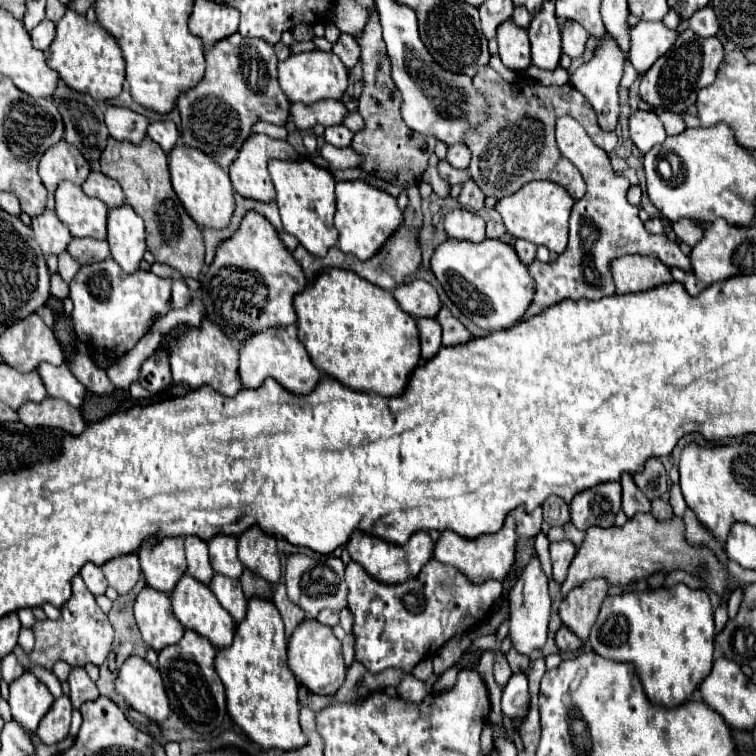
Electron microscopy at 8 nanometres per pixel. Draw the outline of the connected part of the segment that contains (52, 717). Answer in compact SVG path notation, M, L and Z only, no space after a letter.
M61 696L53 702L51 710L41 720L41 726L37 728L37 736L45 744L55 744L63 738L67 738L71 726L71 700L69 696Z

